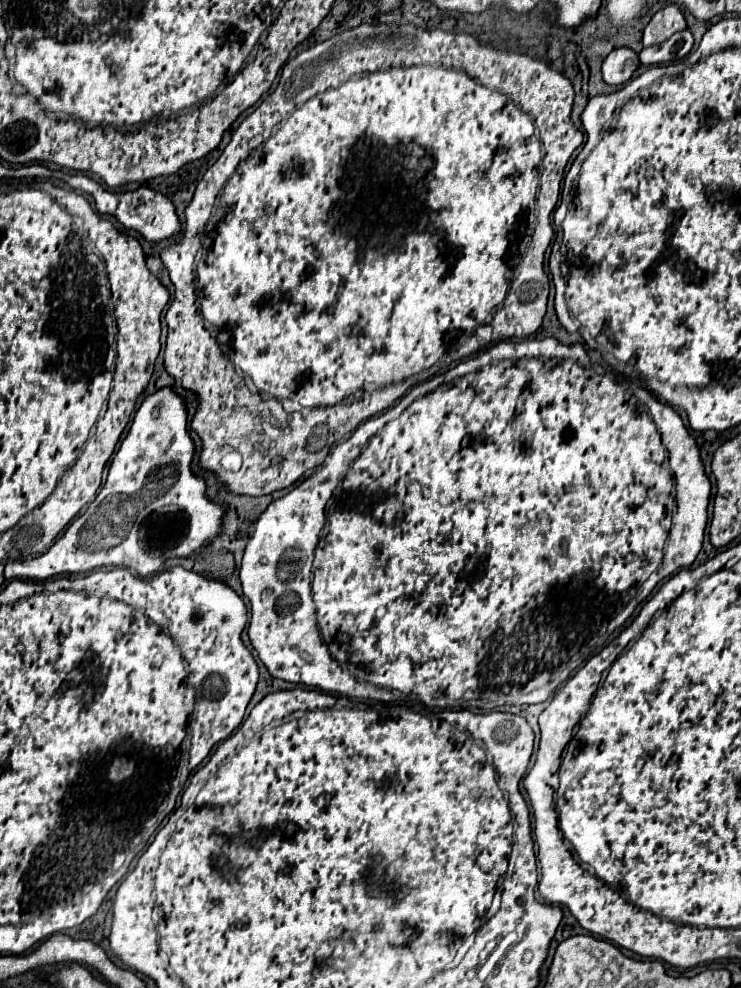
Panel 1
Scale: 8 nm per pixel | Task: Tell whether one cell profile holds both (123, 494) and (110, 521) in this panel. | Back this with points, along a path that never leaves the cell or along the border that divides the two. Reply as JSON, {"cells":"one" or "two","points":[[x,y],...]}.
{"cells":"one","points":[[113,505]]}

